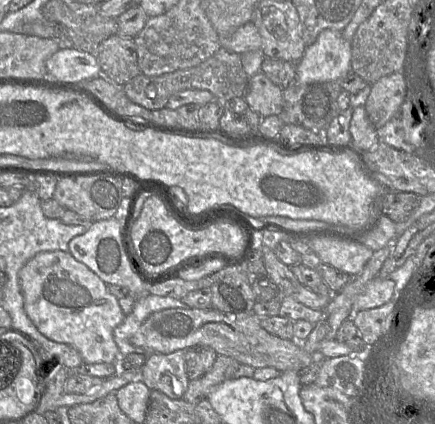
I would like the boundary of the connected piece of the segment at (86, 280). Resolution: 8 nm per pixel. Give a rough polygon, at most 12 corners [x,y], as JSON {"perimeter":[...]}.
{"perimeter":[[70,252],[19,271],[25,312],[83,363],[118,363],[125,315]]}

